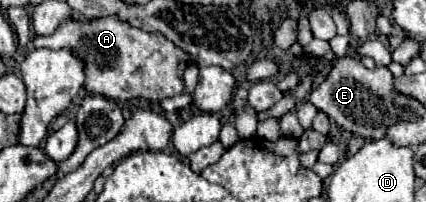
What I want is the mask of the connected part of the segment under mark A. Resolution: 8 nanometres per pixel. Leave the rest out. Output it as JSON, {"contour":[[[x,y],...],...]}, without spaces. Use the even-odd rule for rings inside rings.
{"contour":[[[99,16],[93,20],[67,18],[59,24],[59,28],[51,36],[37,36],[33,40],[33,44],[35,44],[35,48],[51,48],[51,50],[67,48],[67,50],[71,50],[85,64],[85,70],[83,70],[85,72],[85,90],[91,94],[101,94],[101,96],[115,100],[119,104],[125,104],[131,100],[141,100],[141,98],[157,104],[163,98],[173,98],[173,96],[181,94],[183,78],[179,72],[179,64],[191,62],[191,54],[177,48],[161,32],[143,32],[131,24],[121,22],[117,16]]]}

